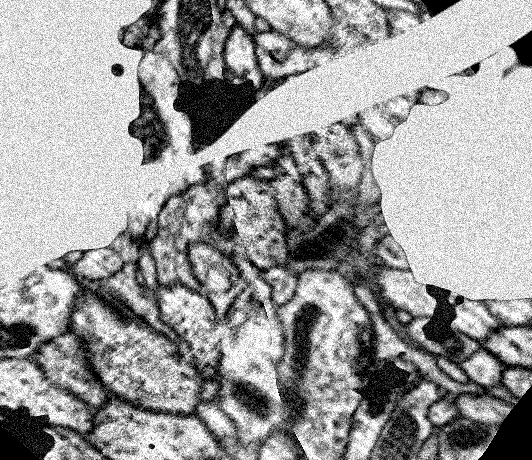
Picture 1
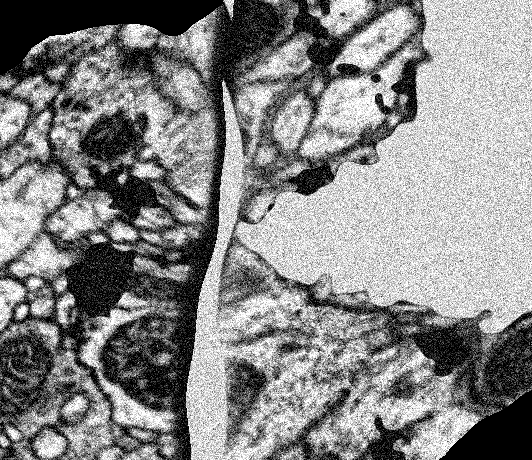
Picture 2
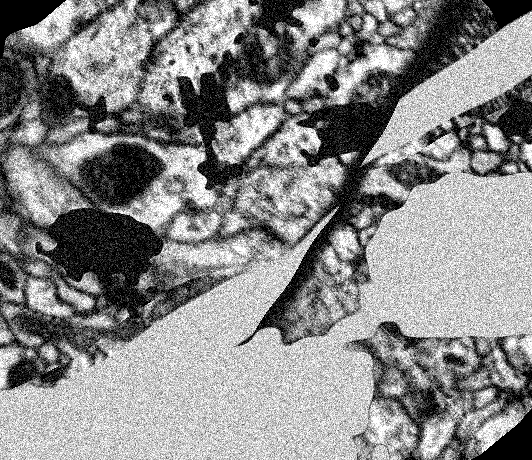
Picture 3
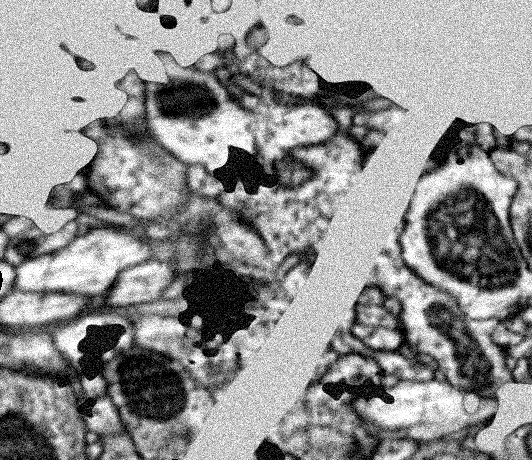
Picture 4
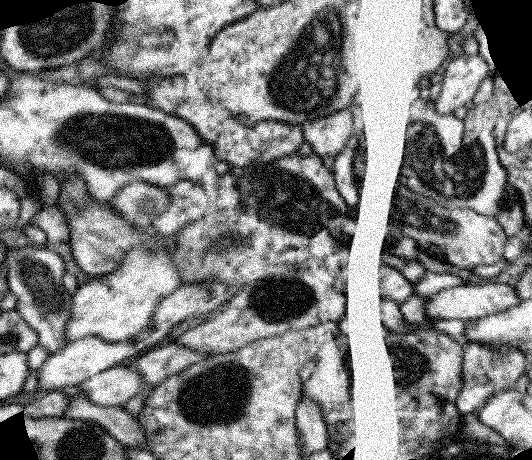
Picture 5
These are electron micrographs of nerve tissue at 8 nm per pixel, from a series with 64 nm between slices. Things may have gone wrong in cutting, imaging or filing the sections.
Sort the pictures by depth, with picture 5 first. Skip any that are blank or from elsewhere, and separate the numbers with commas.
5, 2, 3, 4, 1

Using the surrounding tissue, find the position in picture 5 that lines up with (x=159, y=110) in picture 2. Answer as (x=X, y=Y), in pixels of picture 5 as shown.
(x=324, y=379)

